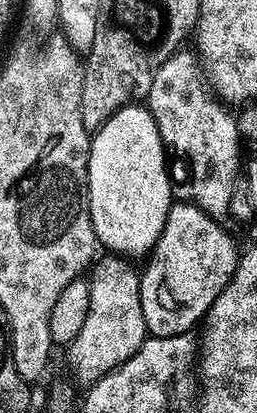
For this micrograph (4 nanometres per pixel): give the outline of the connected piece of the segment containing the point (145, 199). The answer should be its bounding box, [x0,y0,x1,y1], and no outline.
[88,104,172,256]

